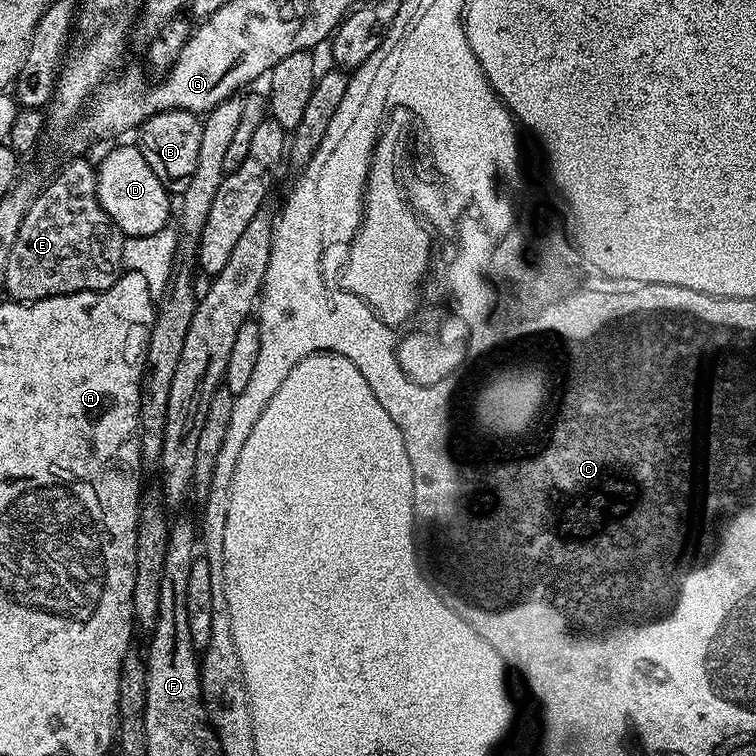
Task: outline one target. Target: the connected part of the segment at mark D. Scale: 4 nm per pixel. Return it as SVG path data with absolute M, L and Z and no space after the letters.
M135 143L120 144L117 148L112 148L104 157L100 164L95 165L96 170L96 201L106 210L108 217L119 226L125 237L155 234L158 230L169 227L168 215L173 215L174 200L168 197L169 189L159 180L158 174L150 168L146 159L140 153Z

